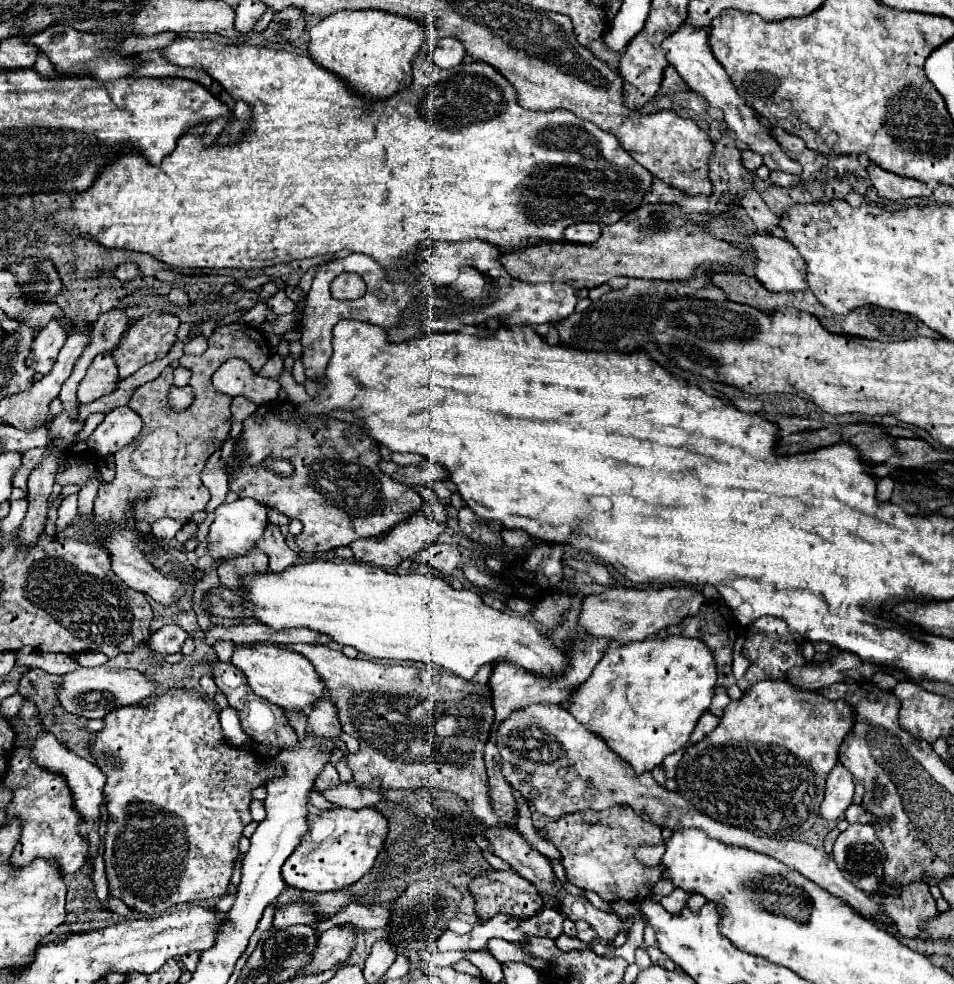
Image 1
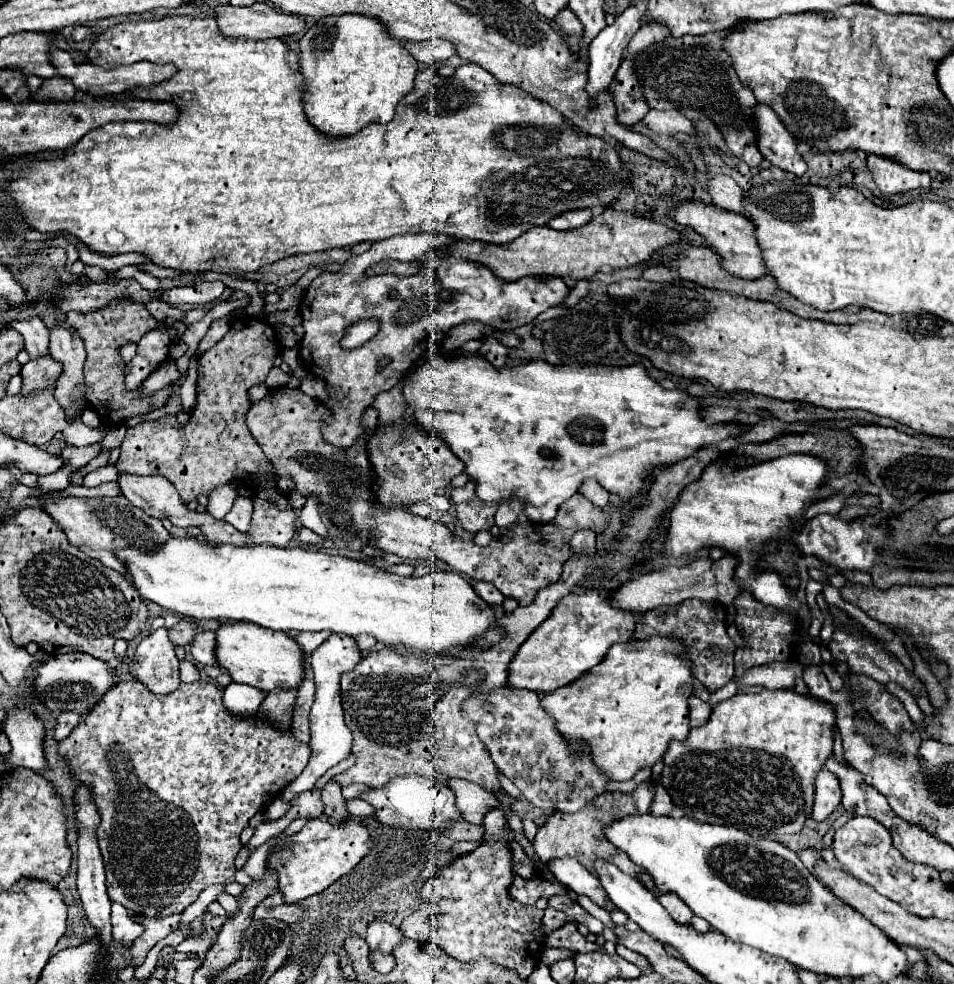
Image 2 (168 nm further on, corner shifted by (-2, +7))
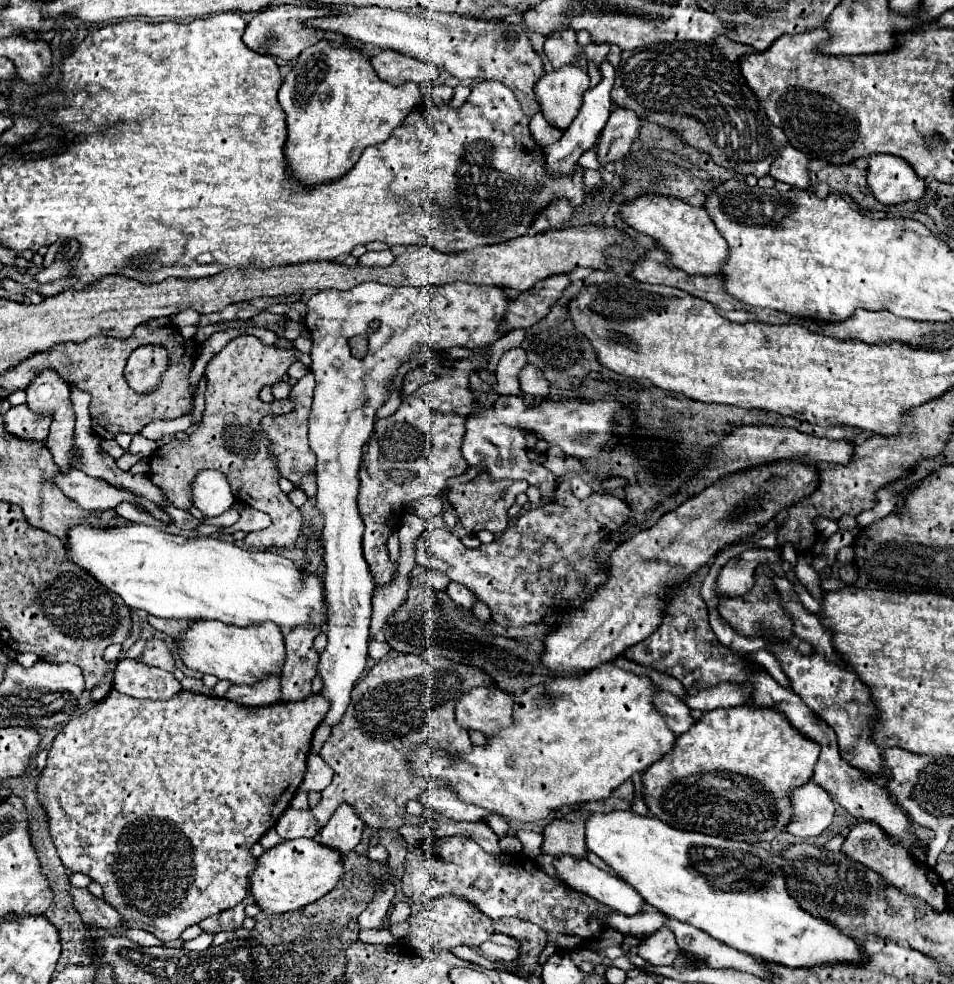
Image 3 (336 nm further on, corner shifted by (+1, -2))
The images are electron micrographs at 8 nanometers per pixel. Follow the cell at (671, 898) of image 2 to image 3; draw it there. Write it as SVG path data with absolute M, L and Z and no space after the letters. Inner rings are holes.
M662 927L650 933L648 937L642 937L638 945L638 955L650 961L650 965L672 965L678 953L680 953L678 943L668 927Z

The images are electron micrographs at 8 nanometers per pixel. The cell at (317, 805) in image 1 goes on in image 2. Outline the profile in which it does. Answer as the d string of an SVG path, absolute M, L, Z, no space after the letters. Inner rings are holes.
M349 800L347 806L349 806L349 812L351 812L357 820L375 818L375 812L373 812L373 808L371 808L369 802L363 802L363 800Z

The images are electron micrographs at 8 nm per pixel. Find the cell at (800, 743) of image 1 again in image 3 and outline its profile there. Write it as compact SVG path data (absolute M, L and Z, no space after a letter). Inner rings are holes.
M750 703L730 709L714 709L704 713L686 735L676 739L670 755L664 755L658 763L646 769L644 801L654 817L676 829L700 831L746 843L772 841L792 819L790 791L812 779L818 755L818 743L810 743L806 735L798 735L778 711L762 711L762 707L750 707Z

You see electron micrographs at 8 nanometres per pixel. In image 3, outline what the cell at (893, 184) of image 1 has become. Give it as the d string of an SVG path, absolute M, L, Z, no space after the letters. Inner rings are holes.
M870 155L866 161L868 185L880 203L894 205L924 195L924 179L920 179L906 161L892 155Z

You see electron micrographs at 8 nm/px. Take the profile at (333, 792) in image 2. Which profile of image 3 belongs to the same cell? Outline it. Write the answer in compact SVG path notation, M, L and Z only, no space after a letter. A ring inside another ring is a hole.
M340 805L330 817L330 821L318 831L316 841L334 847L342 855L346 855L358 845L362 831L364 831L364 821L358 817L356 809L350 805Z

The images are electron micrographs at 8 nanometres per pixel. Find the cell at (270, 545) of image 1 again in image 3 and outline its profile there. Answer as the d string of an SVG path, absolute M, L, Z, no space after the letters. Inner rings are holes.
M240 335L216 353L206 365L206 409L200 427L190 433L186 441L172 441L158 447L150 457L148 477L164 489L168 499L178 509L192 507L192 479L204 469L222 471L238 501L264 511L272 517L272 525L264 531L248 533L244 543L248 549L292 549L302 533L302 513L290 501L290 497L278 487L278 471L274 459L266 453L268 439L262 435L260 419L270 413L292 411L292 401L282 399L274 403L262 403L258 393L270 383L278 383L288 367L296 361L294 351L284 351L274 345L264 345L254 335Z

